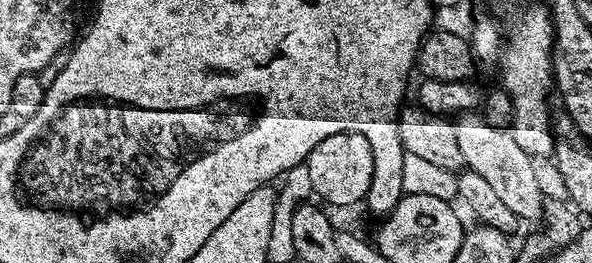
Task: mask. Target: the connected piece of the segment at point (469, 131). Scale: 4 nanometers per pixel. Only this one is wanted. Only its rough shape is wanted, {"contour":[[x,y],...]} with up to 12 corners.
{"contour":[[472,113],[454,126],[464,165],[524,223],[544,199],[510,129]]}

